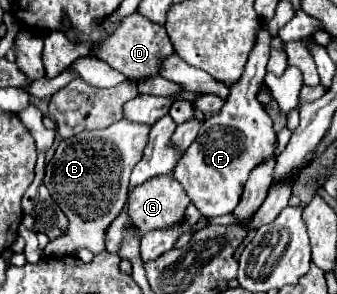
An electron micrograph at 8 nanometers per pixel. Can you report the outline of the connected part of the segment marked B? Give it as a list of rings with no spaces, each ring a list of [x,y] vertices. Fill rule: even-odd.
[[[120,120],[108,128],[82,132],[66,138],[54,150],[46,164],[44,184],[56,198],[58,206],[68,216],[68,230],[50,241],[43,249],[45,256],[68,256],[78,248],[88,248],[92,254],[104,252],[104,238],[110,222],[120,214],[128,198],[128,182],[132,168],[140,162],[142,150],[148,144],[150,126]]]

